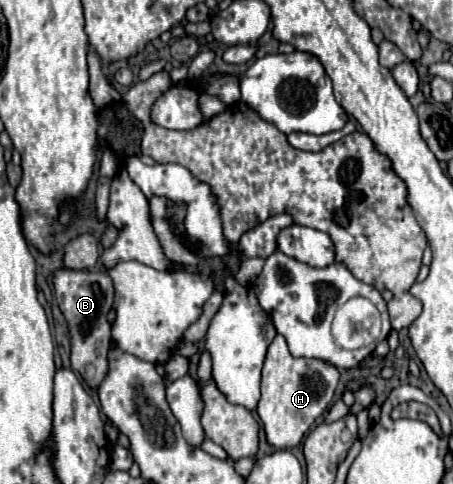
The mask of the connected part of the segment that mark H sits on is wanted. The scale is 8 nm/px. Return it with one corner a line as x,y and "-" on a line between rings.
276,334
266,354
262,370
262,398
256,408
266,430
266,440
276,448
298,446
312,422
316,422
324,410
328,410
338,380
340,372
336,366
316,358
294,358
284,336

